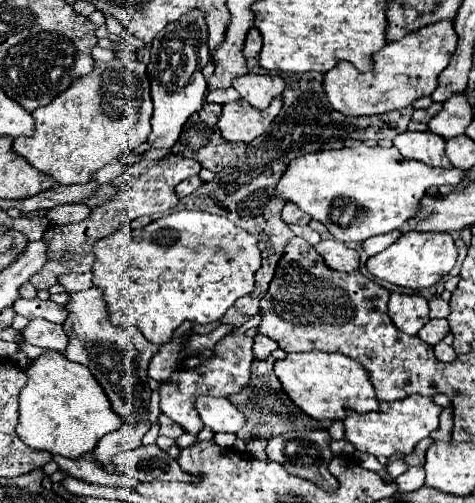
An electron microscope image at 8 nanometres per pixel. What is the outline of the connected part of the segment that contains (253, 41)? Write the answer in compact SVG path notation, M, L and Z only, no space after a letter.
M252 27L246 35L246 41L244 41L244 57L250 59L250 57L256 57L260 53L260 47L262 47L262 39L260 39L260 33L256 31L256 27Z

